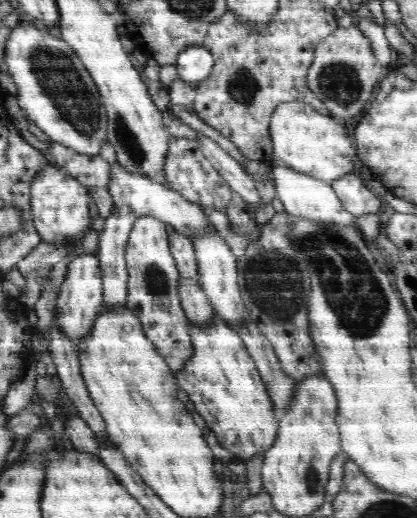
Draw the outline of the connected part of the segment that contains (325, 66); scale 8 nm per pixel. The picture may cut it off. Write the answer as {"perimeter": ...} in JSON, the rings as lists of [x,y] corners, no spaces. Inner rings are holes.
{"perimeter":[[[339,26],[316,46],[314,60],[308,69],[307,81],[308,87],[324,103],[330,116],[336,119],[352,118],[368,108],[387,72],[388,69],[376,60],[376,55],[372,51],[372,41],[362,34],[358,27]]]}

